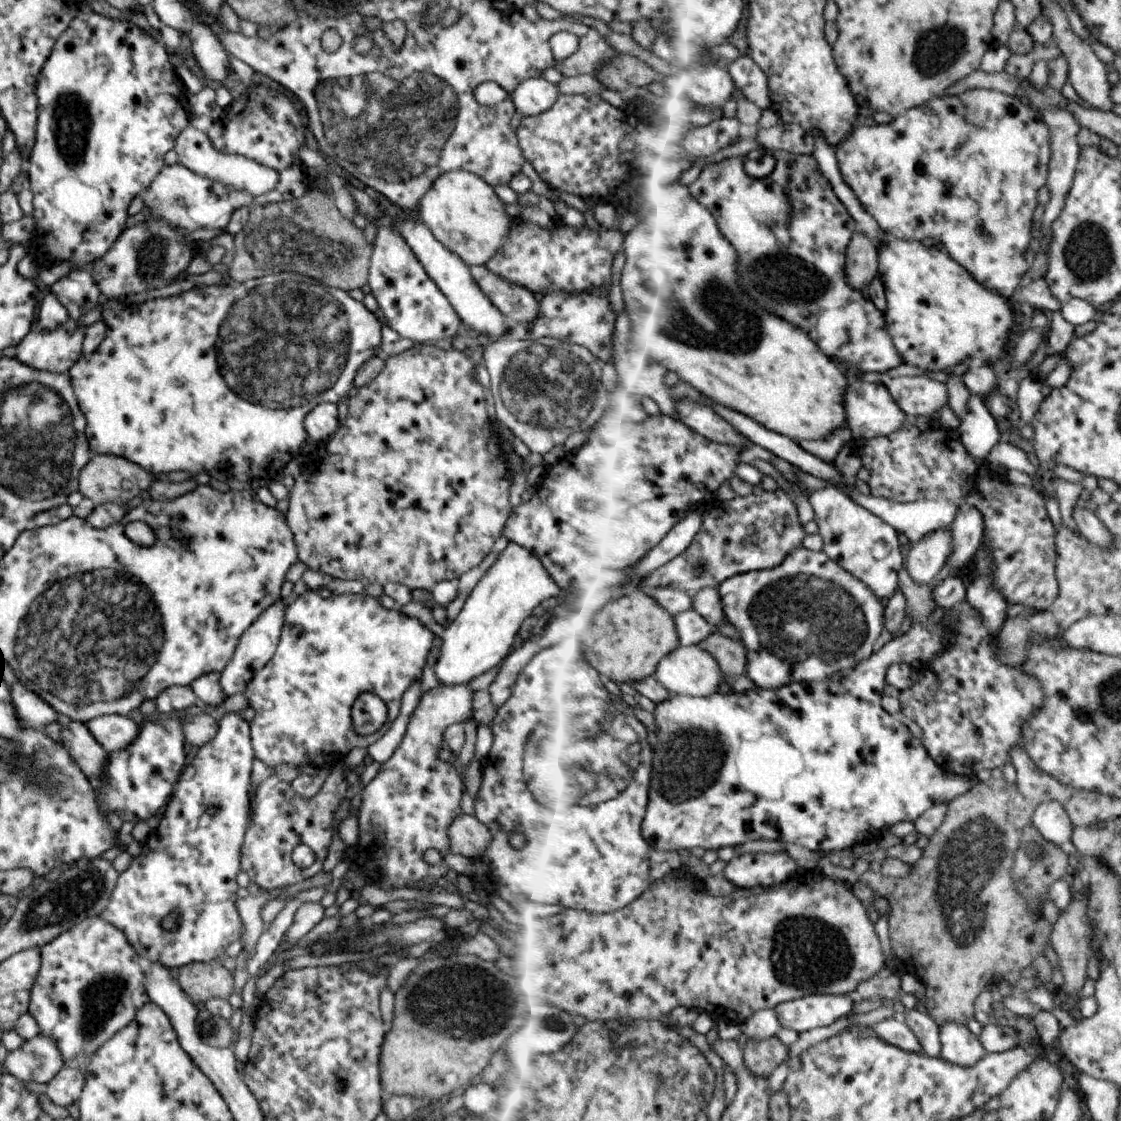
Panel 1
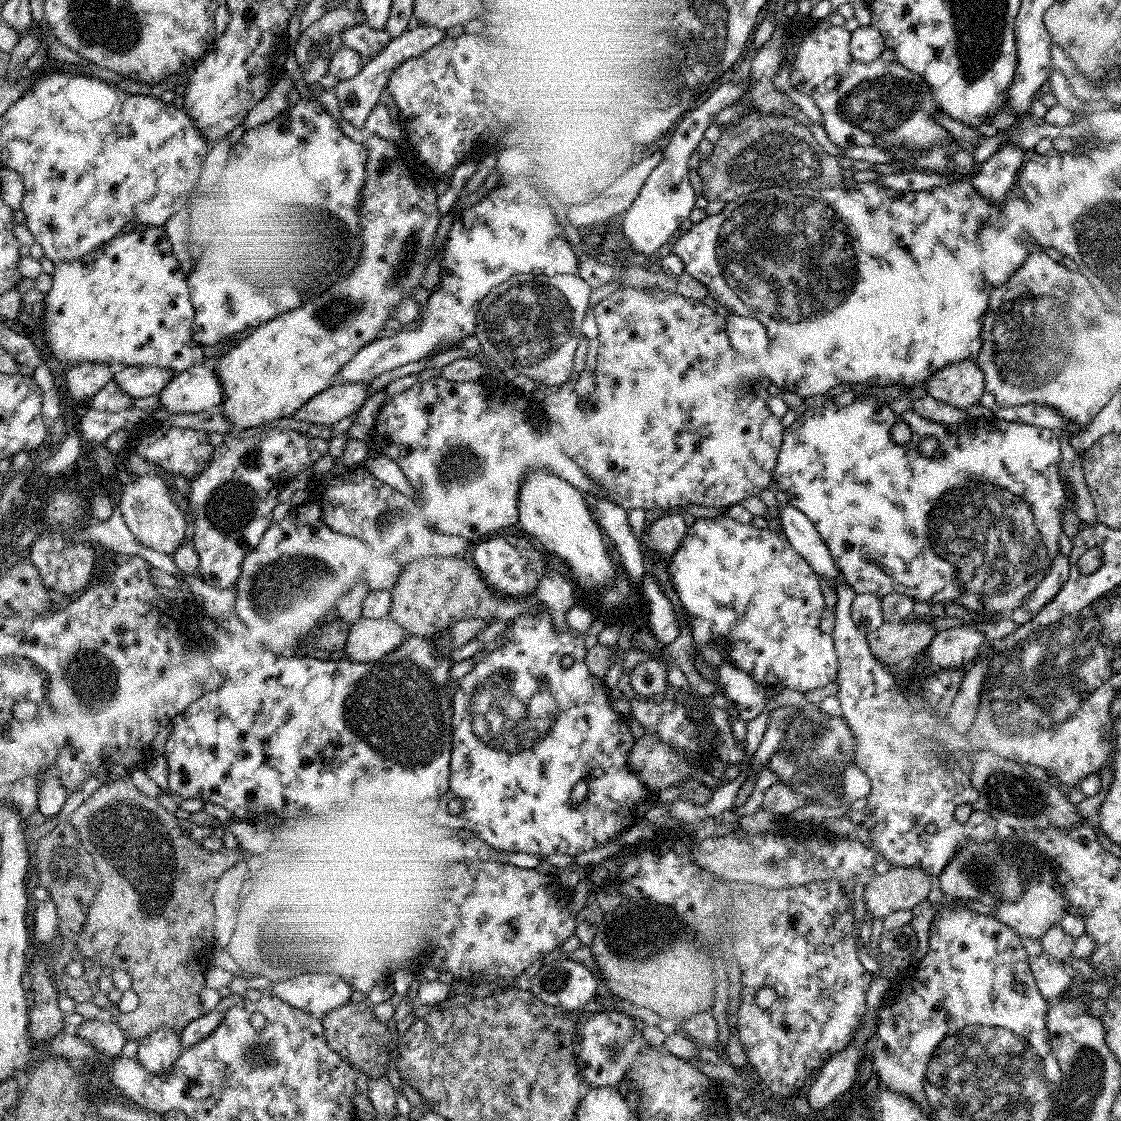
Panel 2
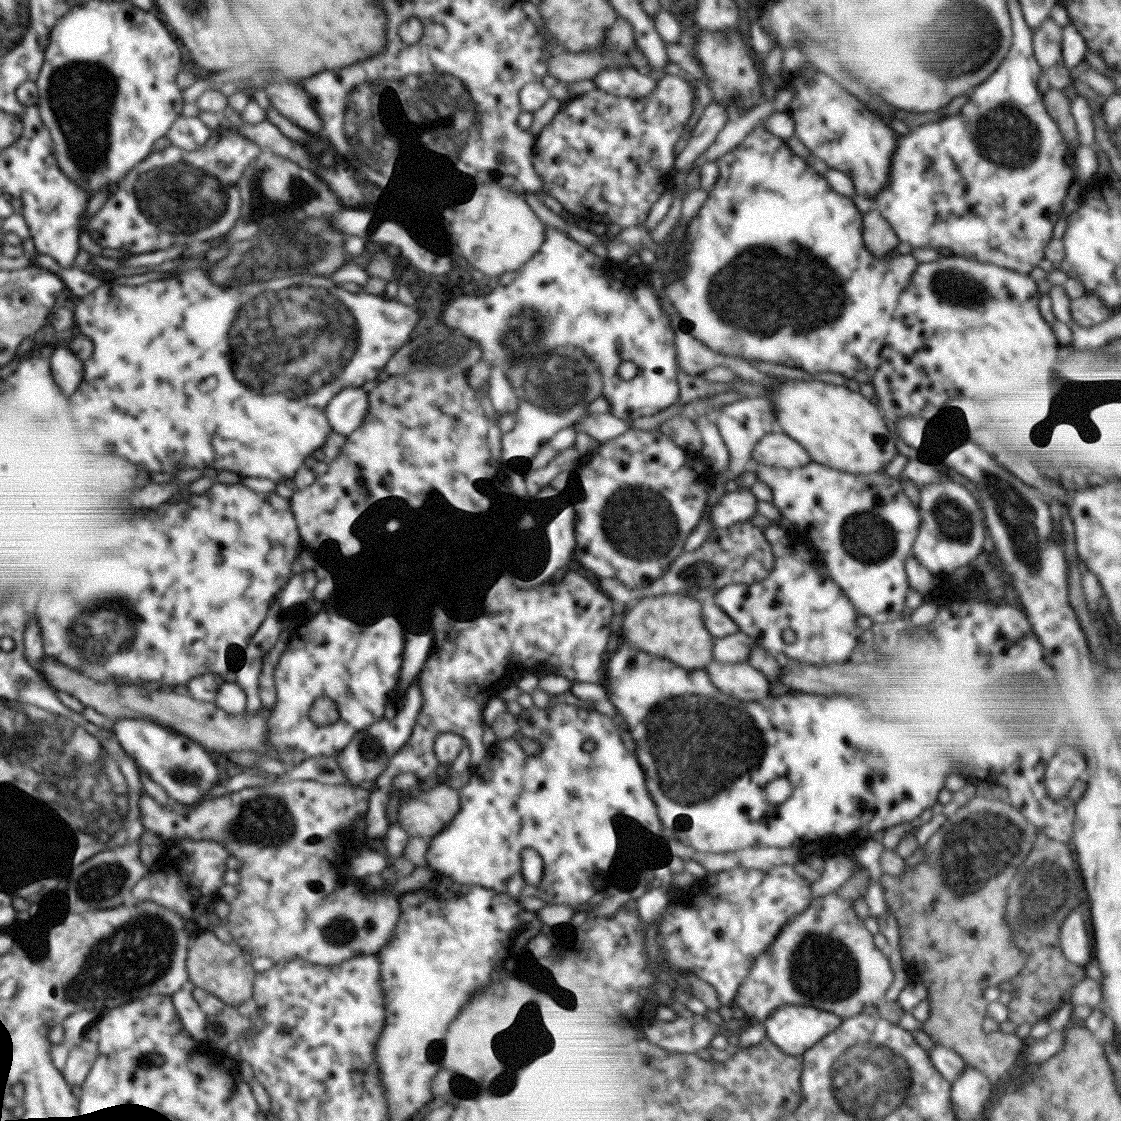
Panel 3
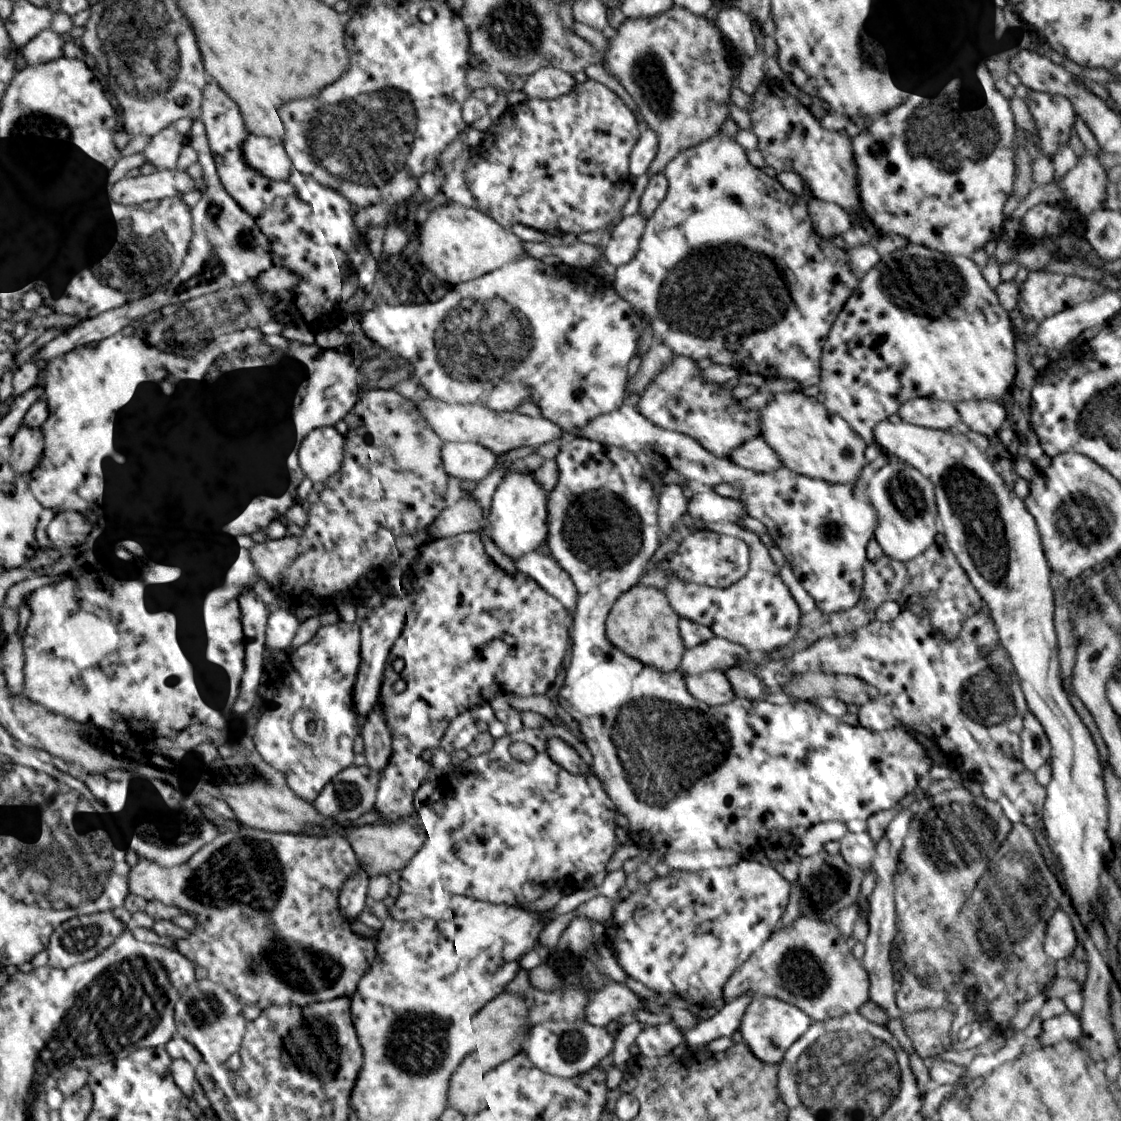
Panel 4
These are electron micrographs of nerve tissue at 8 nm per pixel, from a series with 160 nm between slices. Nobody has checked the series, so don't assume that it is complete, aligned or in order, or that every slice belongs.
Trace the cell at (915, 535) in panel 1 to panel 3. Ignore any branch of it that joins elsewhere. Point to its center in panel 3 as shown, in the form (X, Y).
(566, 296)

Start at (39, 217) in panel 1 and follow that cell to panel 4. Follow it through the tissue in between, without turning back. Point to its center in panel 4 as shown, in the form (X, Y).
(56, 133)

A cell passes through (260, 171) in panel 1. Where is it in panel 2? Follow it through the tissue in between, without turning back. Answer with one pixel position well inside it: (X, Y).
(865, 46)

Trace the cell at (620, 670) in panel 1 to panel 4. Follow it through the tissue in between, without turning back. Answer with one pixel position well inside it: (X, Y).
(642, 625)

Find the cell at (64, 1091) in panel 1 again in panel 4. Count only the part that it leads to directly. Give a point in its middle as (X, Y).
(75, 1110)

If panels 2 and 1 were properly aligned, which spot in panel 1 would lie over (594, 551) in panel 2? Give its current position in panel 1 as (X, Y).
(487, 615)

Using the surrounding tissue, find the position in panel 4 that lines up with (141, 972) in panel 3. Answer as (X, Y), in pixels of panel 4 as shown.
(122, 1026)

